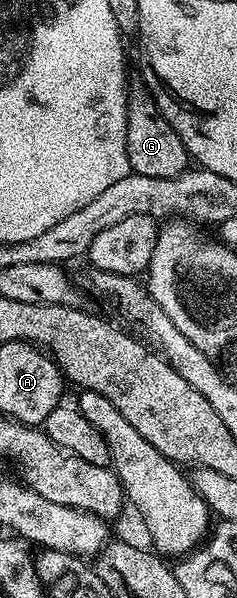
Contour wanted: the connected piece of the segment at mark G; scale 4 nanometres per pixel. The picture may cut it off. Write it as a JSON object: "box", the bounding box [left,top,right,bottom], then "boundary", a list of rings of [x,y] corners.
{"box":[125,74,189,178],"boundary":[[[139,74],[132,75],[127,81],[125,150],[129,154],[131,171],[145,174],[145,178],[173,178],[180,176],[189,167],[185,142],[181,142],[181,138],[177,138],[177,130],[165,122],[153,94]]]}

